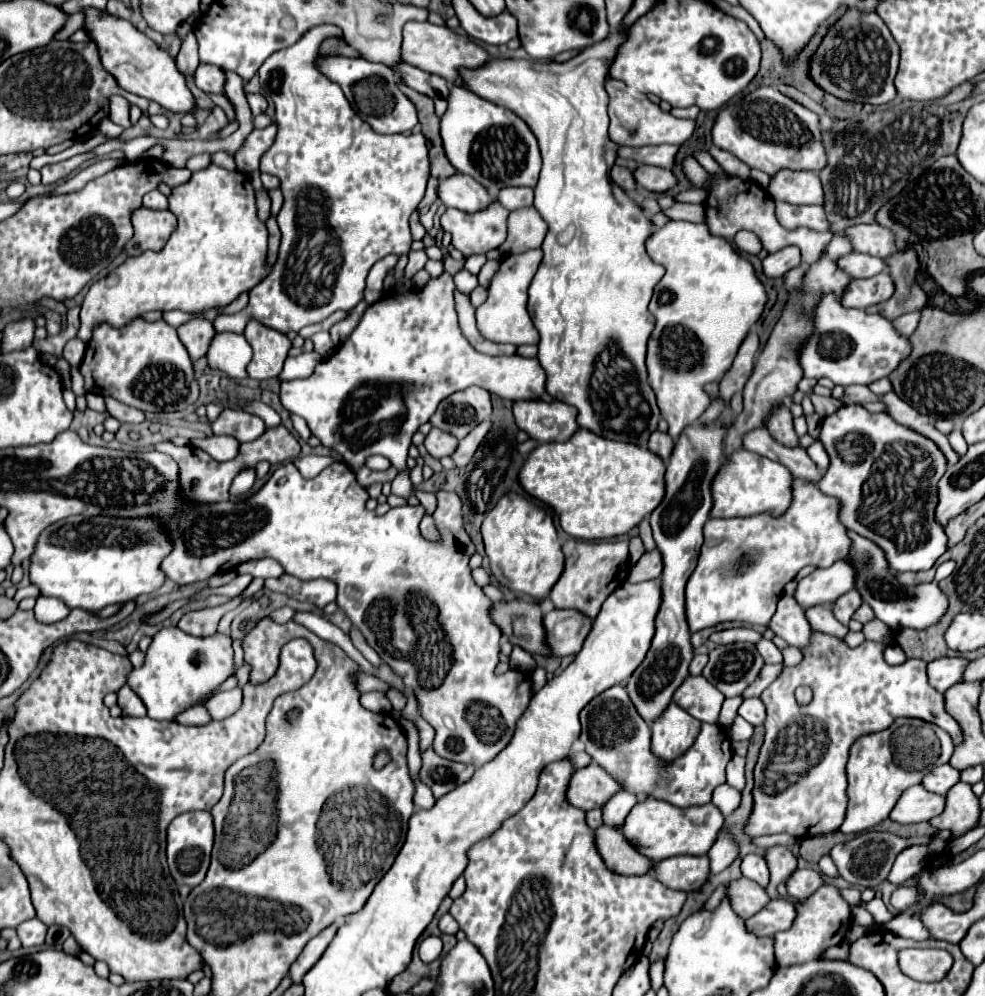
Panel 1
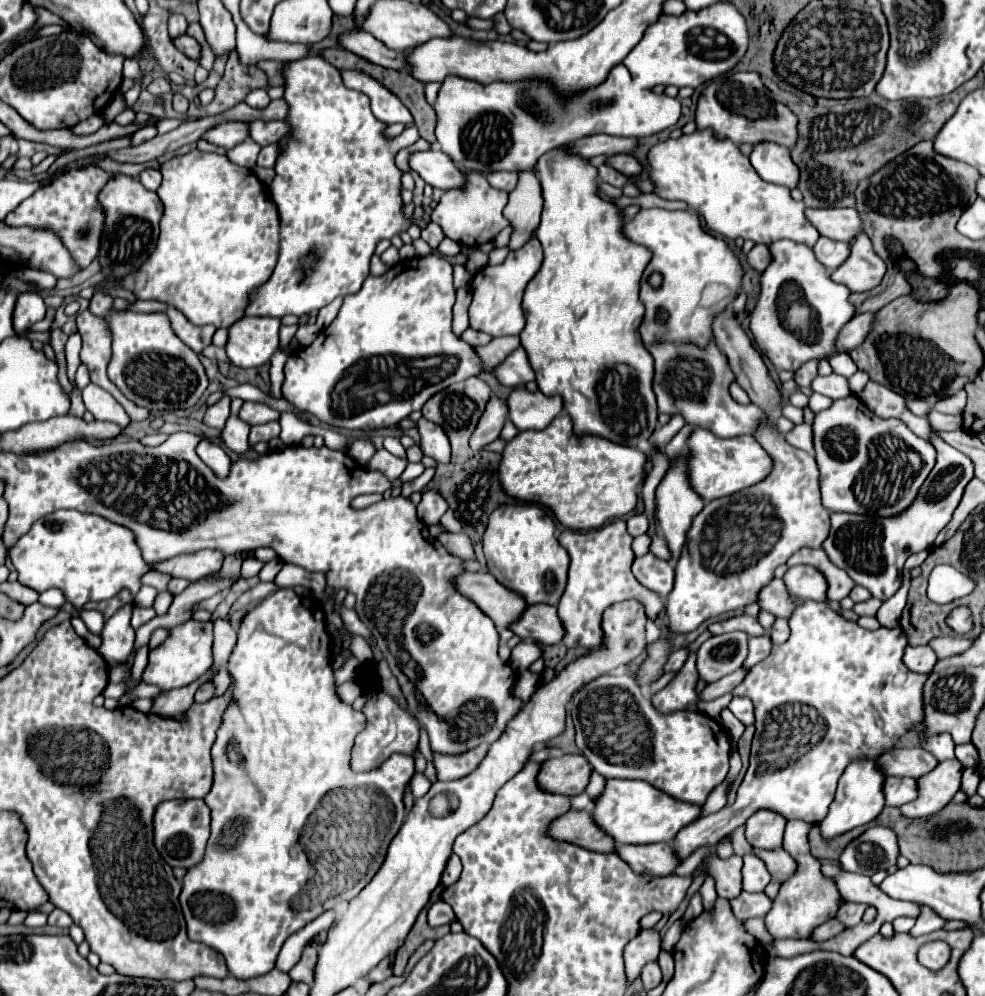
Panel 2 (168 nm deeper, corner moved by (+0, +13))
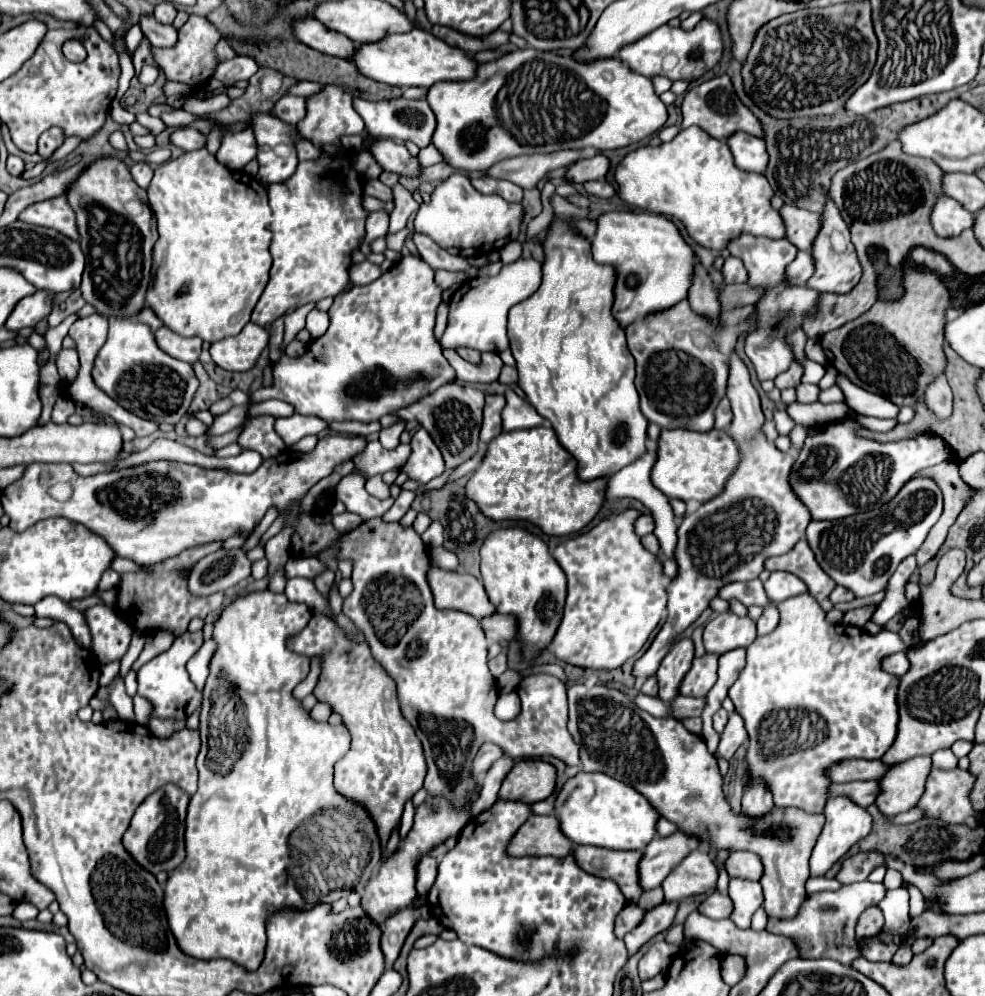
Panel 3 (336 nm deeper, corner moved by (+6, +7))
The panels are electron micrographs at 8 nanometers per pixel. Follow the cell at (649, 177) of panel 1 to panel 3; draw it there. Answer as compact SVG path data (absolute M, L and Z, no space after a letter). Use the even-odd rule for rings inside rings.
M595 154L593 158L583 158L583 160L577 160L573 162L573 166L567 168L565 172L565 178L567 182L575 182L575 184L583 184L587 180L599 180L599 178L605 178L609 170L609 162L603 154Z

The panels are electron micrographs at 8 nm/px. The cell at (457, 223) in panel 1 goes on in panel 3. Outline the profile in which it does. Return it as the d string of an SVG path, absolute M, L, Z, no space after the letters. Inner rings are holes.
M451 174L447 180L439 182L431 194L429 202L423 202L415 216L415 232L429 236L437 242L437 246L465 256L481 256L483 252L503 248L505 244L517 240L521 222L523 222L523 206L505 202L497 194L481 194L477 192L465 174Z

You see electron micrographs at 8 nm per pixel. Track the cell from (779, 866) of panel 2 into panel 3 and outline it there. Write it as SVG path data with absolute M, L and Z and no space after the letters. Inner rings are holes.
M731 852L725 860L725 870L729 878L759 880L763 874L763 864L761 858L753 852Z

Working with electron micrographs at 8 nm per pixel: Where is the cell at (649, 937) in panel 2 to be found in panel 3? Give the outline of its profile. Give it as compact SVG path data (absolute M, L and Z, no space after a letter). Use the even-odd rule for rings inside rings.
M661 902L655 908L647 910L643 920L639 922L639 926L633 928L625 936L625 946L627 946L629 954L635 954L645 942L649 942L659 932L667 930L673 924L673 918L677 914L677 906L679 906L679 902Z

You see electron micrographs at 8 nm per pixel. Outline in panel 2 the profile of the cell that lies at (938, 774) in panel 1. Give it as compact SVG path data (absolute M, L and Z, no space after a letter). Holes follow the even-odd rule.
M889 750L887 754L879 756L879 766L887 776L911 776L919 778L931 772L939 760L925 750Z

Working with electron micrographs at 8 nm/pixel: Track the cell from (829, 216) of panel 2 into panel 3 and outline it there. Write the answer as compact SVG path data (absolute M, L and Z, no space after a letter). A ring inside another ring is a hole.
M781 206L781 218L785 222L785 236L789 242L793 242L797 246L797 250L809 250L817 230L821 226L821 216L809 210L801 210L795 206Z

